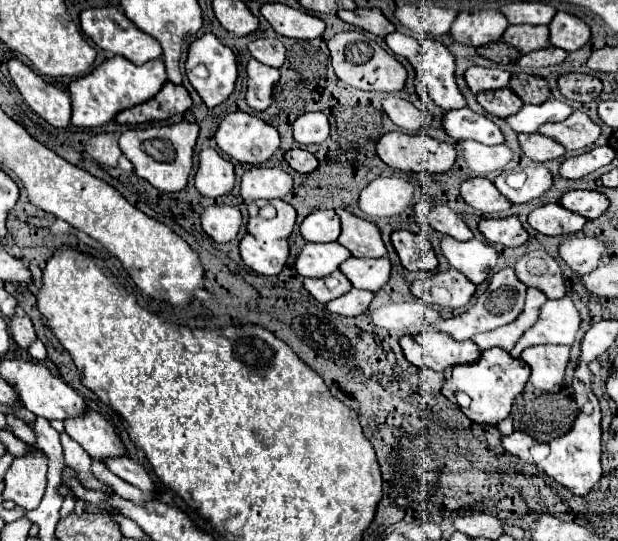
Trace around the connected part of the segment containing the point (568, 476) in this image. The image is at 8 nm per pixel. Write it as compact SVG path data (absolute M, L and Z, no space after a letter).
M581 405L579 413L571 425L571 429L563 429L559 437L553 437L545 443L537 443L537 439L529 437L523 431L513 431L509 437L503 437L503 447L517 455L519 459L537 465L551 479L569 487L575 495L587 495L591 487L601 479L601 409L599 405Z

